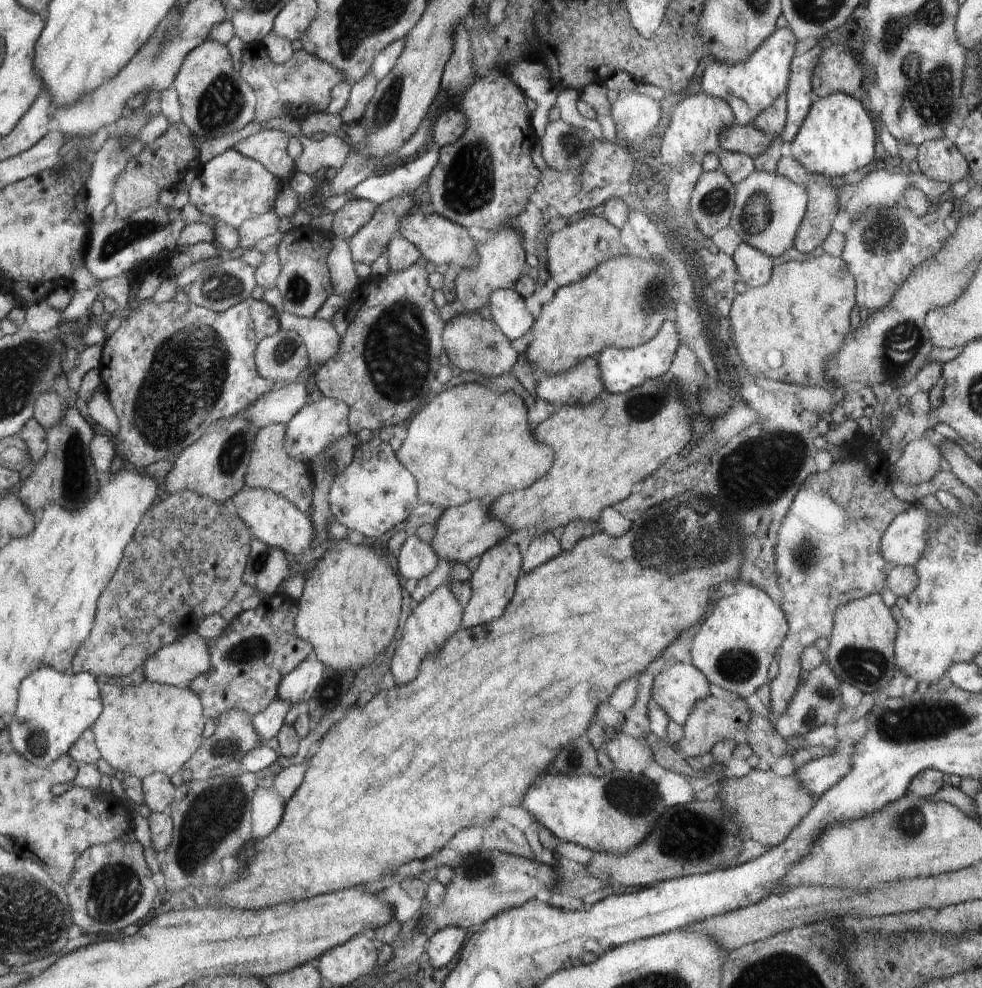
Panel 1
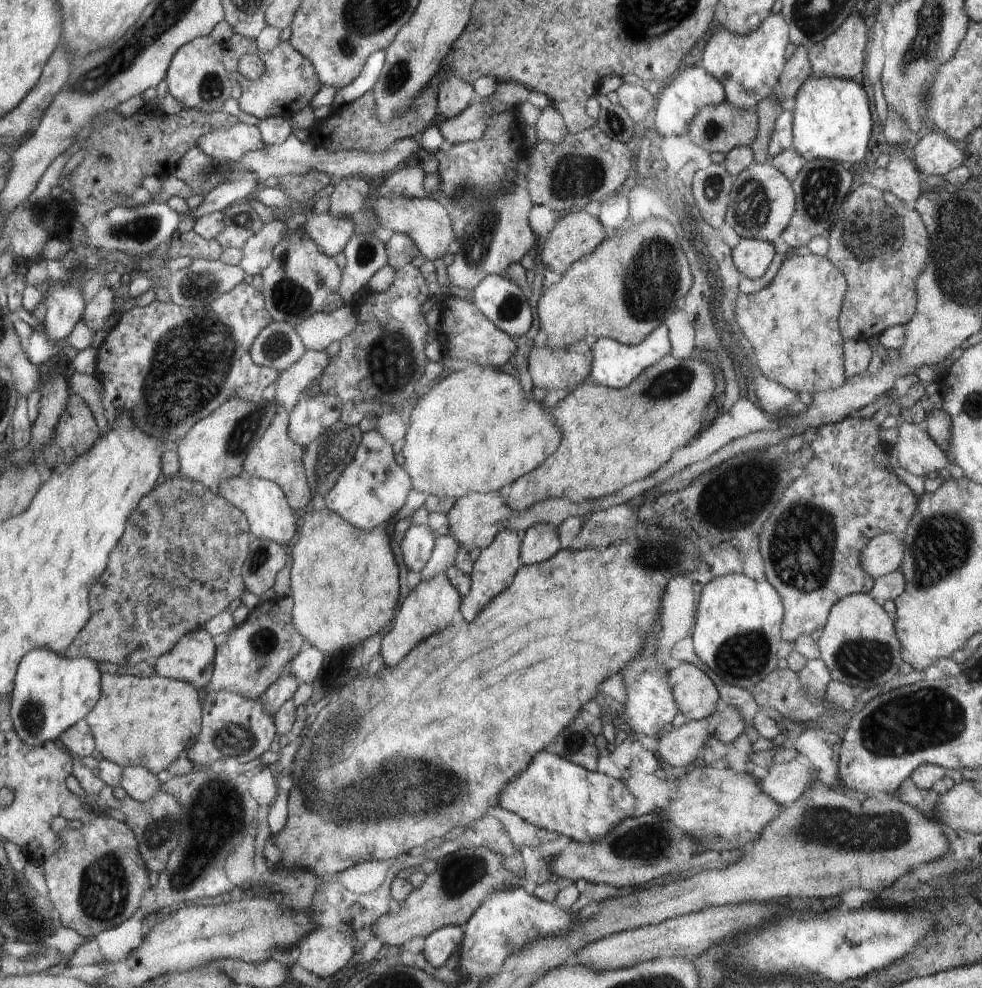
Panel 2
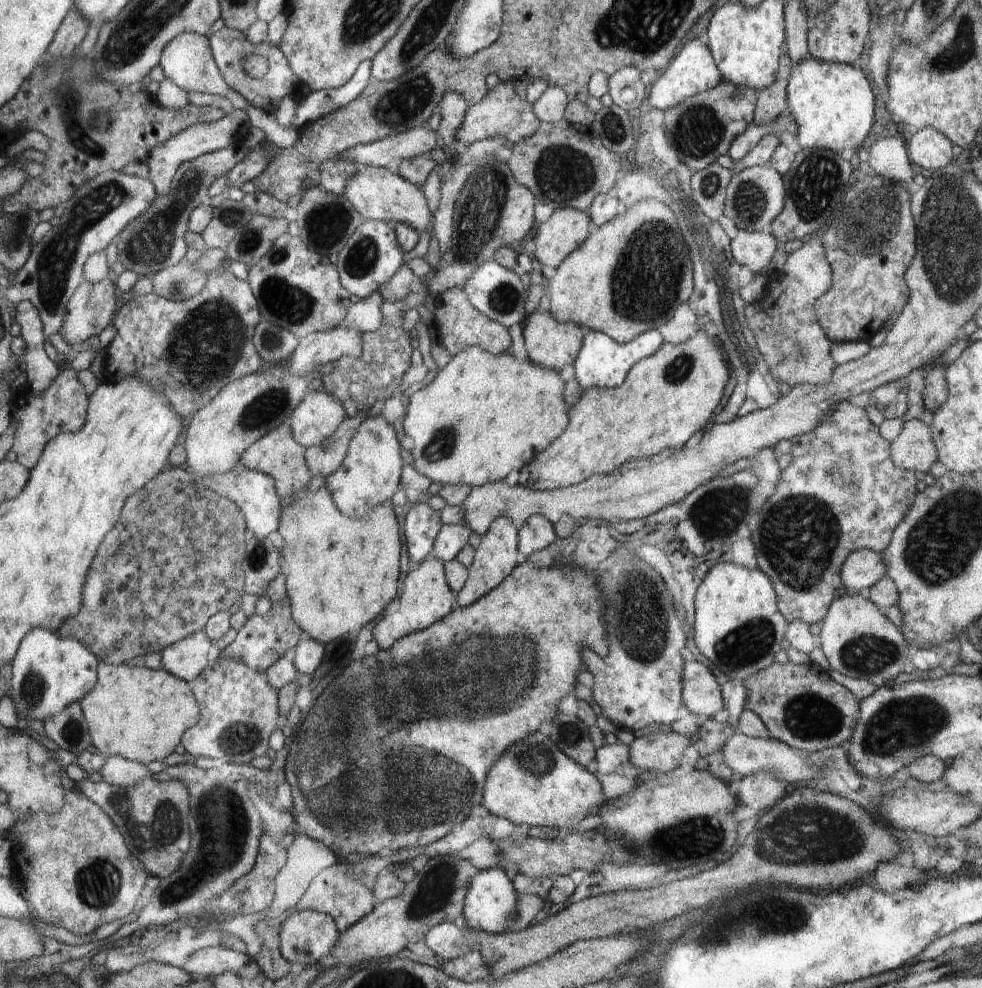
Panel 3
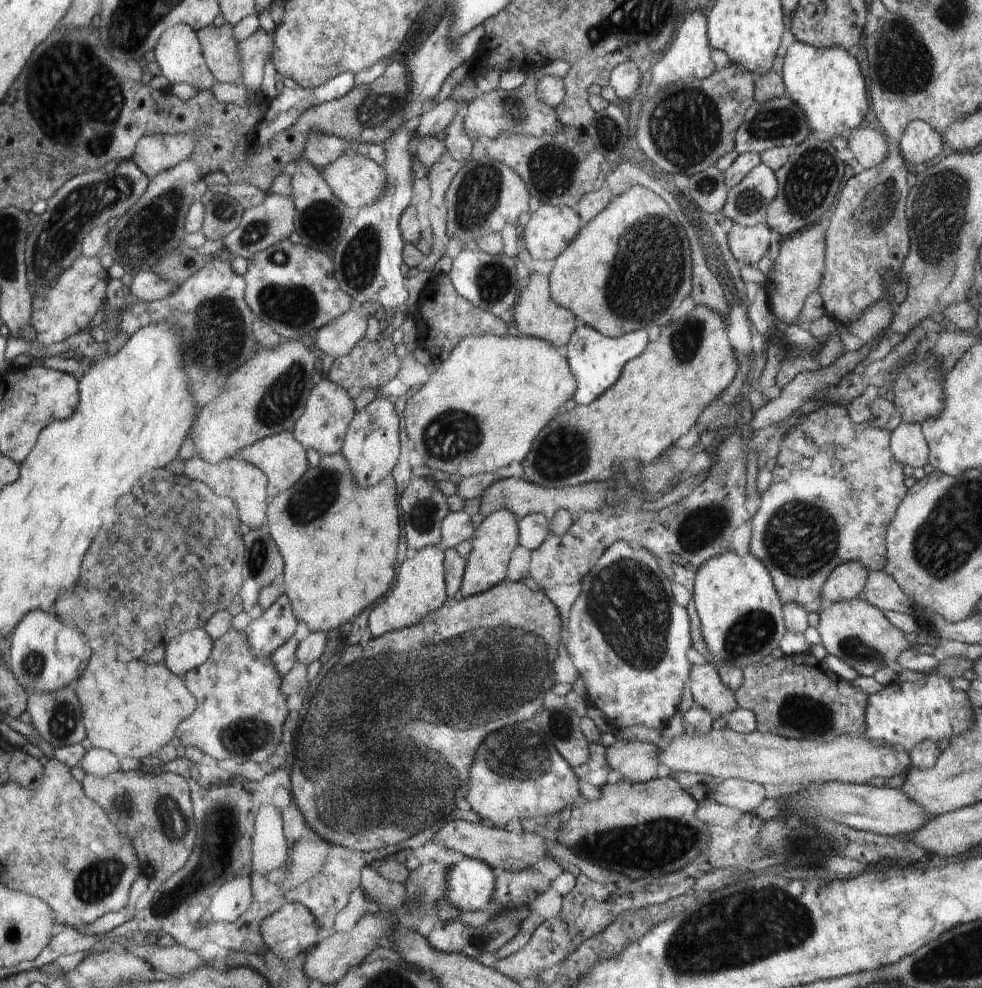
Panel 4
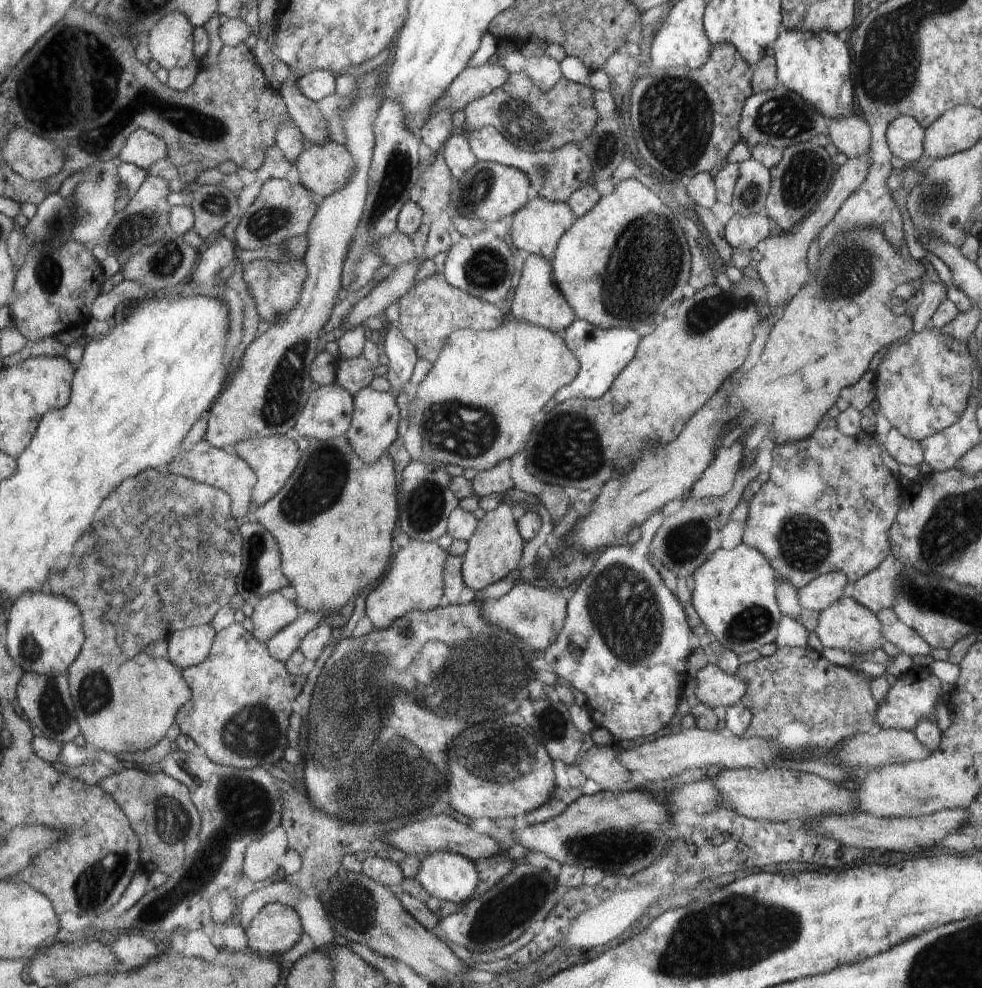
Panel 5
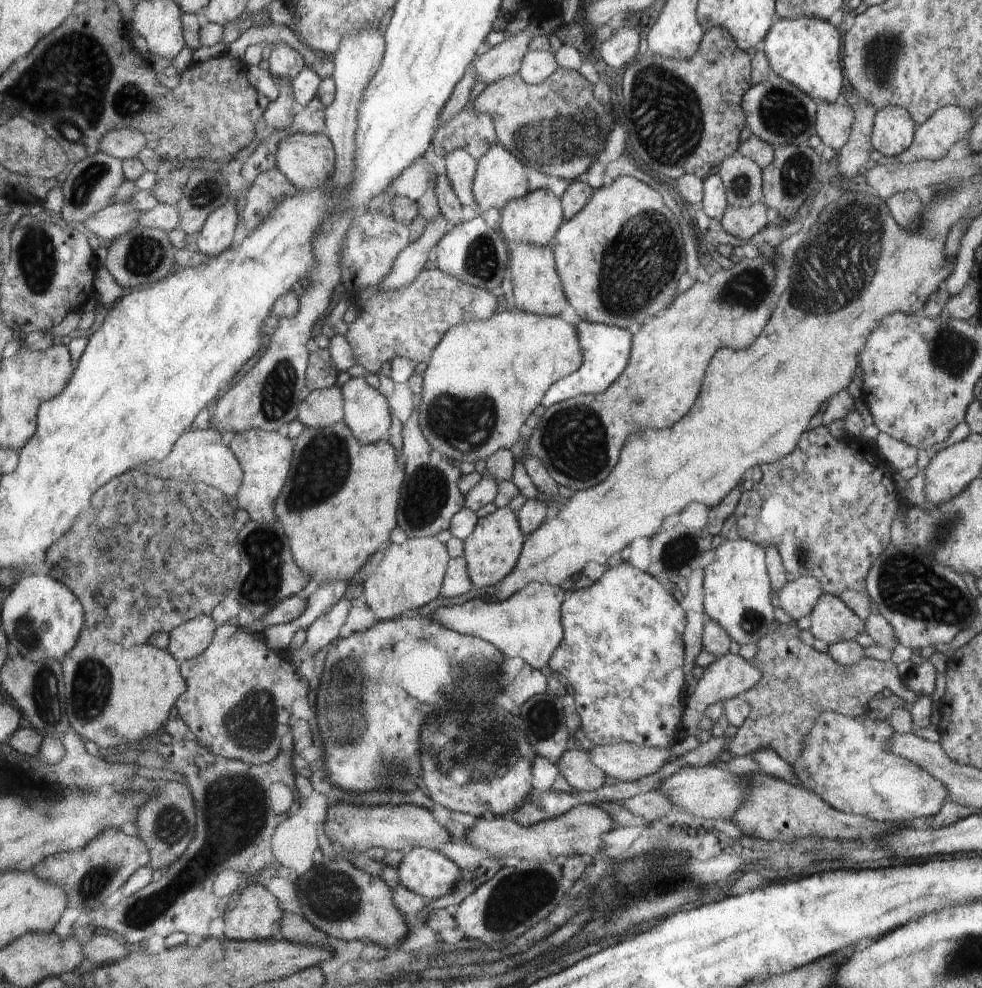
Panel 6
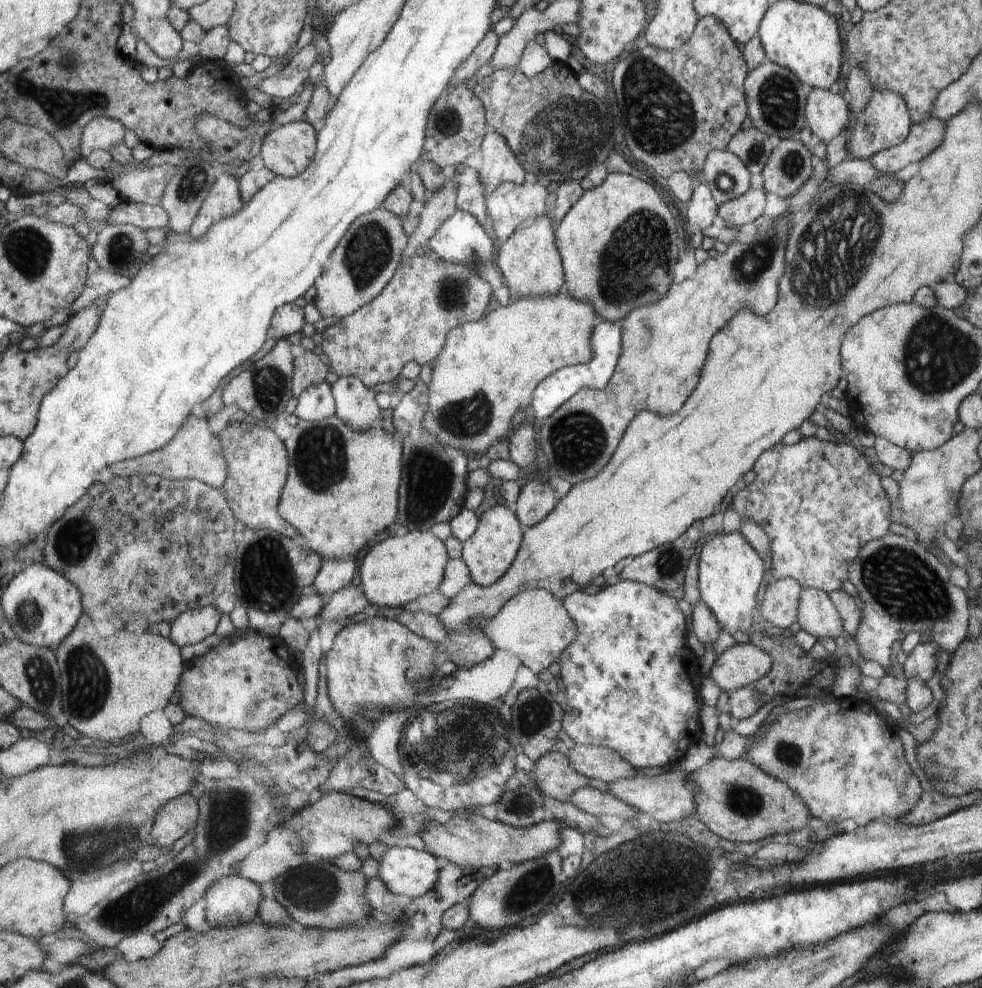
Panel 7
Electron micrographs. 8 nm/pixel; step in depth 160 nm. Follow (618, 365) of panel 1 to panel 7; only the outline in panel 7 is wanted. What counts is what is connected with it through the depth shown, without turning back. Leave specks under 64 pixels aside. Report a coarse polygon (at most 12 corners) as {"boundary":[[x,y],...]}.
{"boundary":[[593,326],[593,358],[553,372],[534,391],[544,420],[581,388],[602,390],[621,353],[621,326]]}

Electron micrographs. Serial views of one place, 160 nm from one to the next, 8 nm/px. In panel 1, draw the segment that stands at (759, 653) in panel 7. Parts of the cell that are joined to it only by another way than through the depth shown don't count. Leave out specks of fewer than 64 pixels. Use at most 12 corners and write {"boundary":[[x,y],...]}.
{"boundary":[[695,665],[656,676],[656,704],[681,727],[710,682]]}

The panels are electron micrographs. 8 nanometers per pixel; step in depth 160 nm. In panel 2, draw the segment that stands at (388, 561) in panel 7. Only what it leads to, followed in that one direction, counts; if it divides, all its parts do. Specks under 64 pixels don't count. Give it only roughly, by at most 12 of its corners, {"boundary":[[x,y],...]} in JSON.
{"boundary":[[444,573],[422,579],[381,640],[396,667],[454,622],[460,595]]}

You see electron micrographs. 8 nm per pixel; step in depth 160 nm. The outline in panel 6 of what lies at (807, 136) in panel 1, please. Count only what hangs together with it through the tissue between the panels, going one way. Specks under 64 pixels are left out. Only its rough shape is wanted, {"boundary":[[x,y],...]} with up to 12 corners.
{"boundary":[[778,19],[763,50],[772,73],[816,102],[842,92],[831,22]]}

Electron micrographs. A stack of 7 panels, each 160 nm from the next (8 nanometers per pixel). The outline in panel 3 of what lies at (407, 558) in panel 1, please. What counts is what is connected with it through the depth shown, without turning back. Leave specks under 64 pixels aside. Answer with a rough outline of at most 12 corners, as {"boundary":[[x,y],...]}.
{"boundary":[[426,503],[408,509],[404,534],[409,558],[432,554],[442,523]]}

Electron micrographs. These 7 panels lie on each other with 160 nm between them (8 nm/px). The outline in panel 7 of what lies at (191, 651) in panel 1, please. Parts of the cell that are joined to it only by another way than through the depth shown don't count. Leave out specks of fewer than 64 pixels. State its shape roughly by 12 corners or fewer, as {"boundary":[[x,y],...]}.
{"boundary":[[213,605],[186,611],[171,626],[182,648],[210,636],[220,620]]}

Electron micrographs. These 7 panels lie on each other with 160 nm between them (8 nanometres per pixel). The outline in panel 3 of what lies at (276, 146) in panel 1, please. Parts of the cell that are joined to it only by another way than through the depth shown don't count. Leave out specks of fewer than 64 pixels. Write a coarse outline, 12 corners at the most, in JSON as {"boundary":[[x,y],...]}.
{"boundary":[[246,110],[198,123],[150,153],[146,164],[160,195],[177,168],[244,138]]}

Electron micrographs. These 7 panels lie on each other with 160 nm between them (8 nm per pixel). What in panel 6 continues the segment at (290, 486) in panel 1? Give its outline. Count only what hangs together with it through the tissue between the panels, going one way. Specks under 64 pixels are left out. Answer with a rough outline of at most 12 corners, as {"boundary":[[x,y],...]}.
{"boundary":[[250,429],[229,447],[243,468],[236,506],[276,523],[292,439]]}

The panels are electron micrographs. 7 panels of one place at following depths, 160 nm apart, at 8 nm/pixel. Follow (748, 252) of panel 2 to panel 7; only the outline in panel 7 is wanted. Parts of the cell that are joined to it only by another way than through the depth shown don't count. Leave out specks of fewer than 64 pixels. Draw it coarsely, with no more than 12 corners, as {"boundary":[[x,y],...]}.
{"boundary":[[750,187],[719,205],[728,227],[756,222],[766,206],[764,190]]}

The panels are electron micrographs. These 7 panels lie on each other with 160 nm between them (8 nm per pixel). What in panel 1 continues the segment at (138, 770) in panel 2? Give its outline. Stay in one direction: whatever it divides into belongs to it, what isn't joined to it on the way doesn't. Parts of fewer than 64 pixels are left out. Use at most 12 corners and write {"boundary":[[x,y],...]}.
{"boundary":[[164,773],[145,776],[144,800],[152,813],[169,808],[175,786]]}

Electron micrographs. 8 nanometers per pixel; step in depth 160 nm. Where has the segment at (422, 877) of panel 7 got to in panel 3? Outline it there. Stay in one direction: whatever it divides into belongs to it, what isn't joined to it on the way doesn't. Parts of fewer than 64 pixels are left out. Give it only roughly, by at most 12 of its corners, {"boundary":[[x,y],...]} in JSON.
{"boundary":[[502,868],[470,883],[463,915],[472,931],[504,935],[519,894]]}

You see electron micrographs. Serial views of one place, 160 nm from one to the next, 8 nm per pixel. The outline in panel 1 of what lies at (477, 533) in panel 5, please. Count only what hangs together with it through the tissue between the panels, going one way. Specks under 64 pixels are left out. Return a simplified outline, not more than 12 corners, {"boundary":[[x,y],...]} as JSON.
{"boundary":[[500,541],[471,573],[463,629],[505,614],[520,572],[516,543]]}

